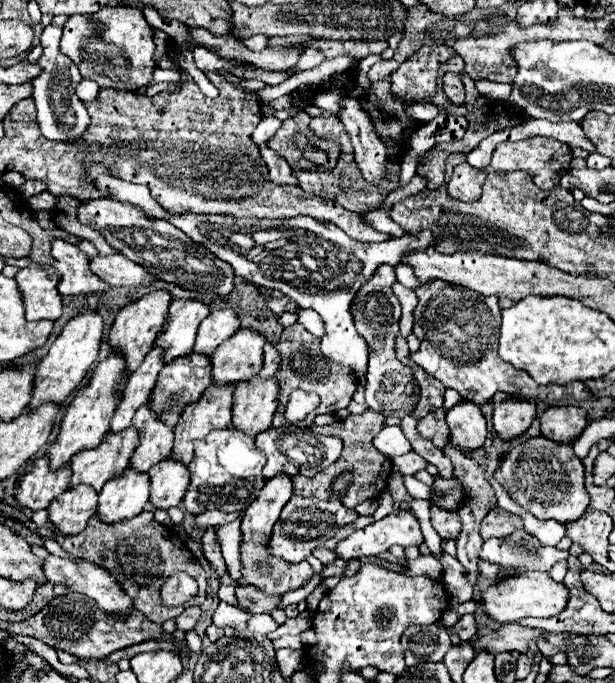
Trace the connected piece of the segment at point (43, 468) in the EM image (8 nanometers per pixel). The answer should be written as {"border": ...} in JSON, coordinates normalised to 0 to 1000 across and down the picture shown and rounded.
{"border":[[[68,668],[49,676],[46,691],[36,694],[23,726],[36,741],[65,747],[78,744],[91,726],[111,717],[111,712],[114,712],[114,679],[107,676],[101,685],[85,688],[78,668]]]}

